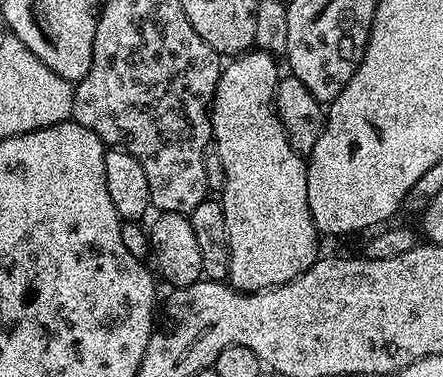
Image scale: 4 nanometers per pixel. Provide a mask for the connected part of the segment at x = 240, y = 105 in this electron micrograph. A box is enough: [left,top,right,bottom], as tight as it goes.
[211,51,319,293]

